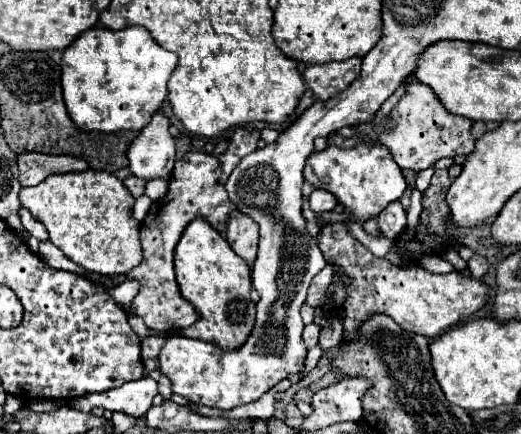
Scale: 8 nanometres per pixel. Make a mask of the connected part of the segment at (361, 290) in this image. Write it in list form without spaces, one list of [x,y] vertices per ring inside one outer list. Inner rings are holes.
[[[340,222],[320,226],[318,248],[322,250],[326,262],[334,266],[334,272],[340,274],[340,280],[342,280],[342,284],[346,288],[346,300],[342,304],[342,310],[344,310],[344,338],[346,340],[356,340],[360,336],[362,322],[366,322],[374,314],[386,314],[386,316],[394,318],[394,322],[402,330],[414,332],[414,334],[420,334],[420,336],[426,336],[426,338],[432,338],[432,336],[438,336],[442,332],[446,332],[452,324],[472,316],[476,310],[480,310],[486,304],[486,298],[488,298],[488,286],[482,280],[464,278],[458,272],[432,274],[432,272],[426,272],[420,266],[396,266],[396,264],[388,262],[386,258],[372,256],[370,250],[366,250],[348,232],[348,228],[344,224],[340,224]]]

